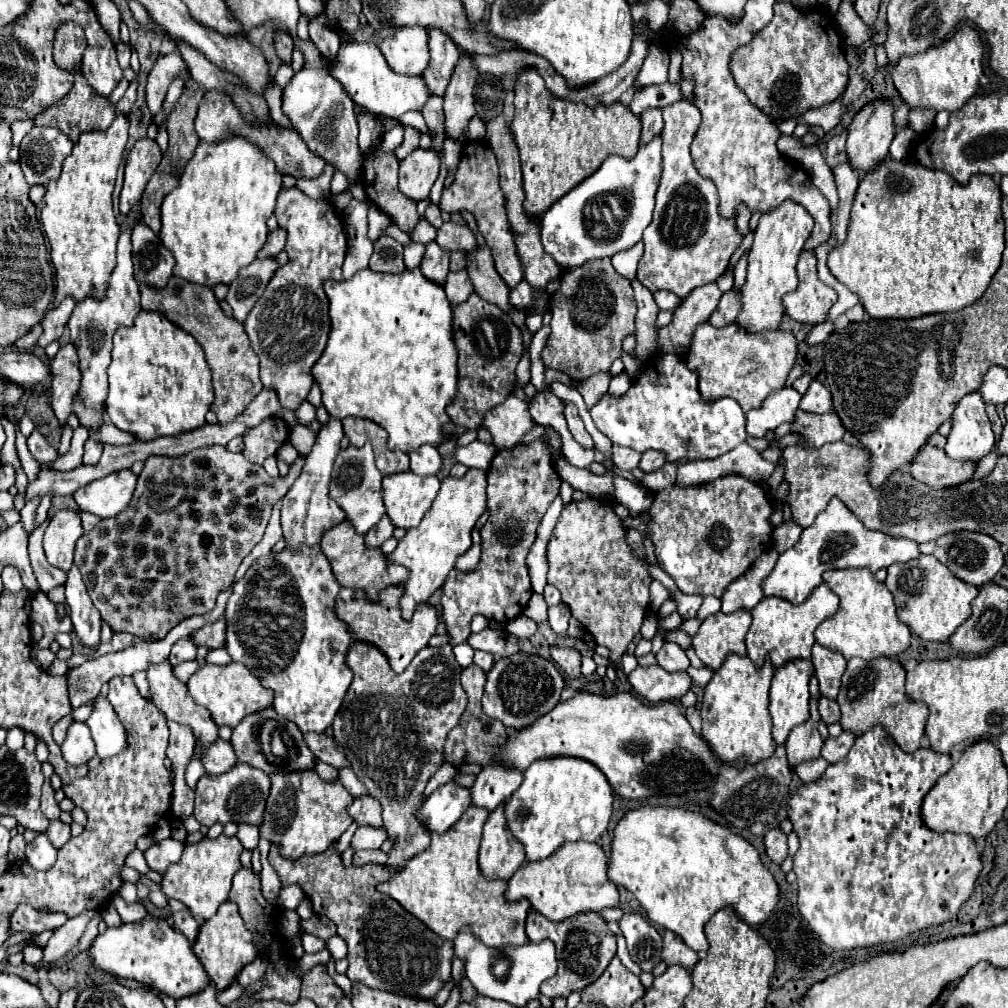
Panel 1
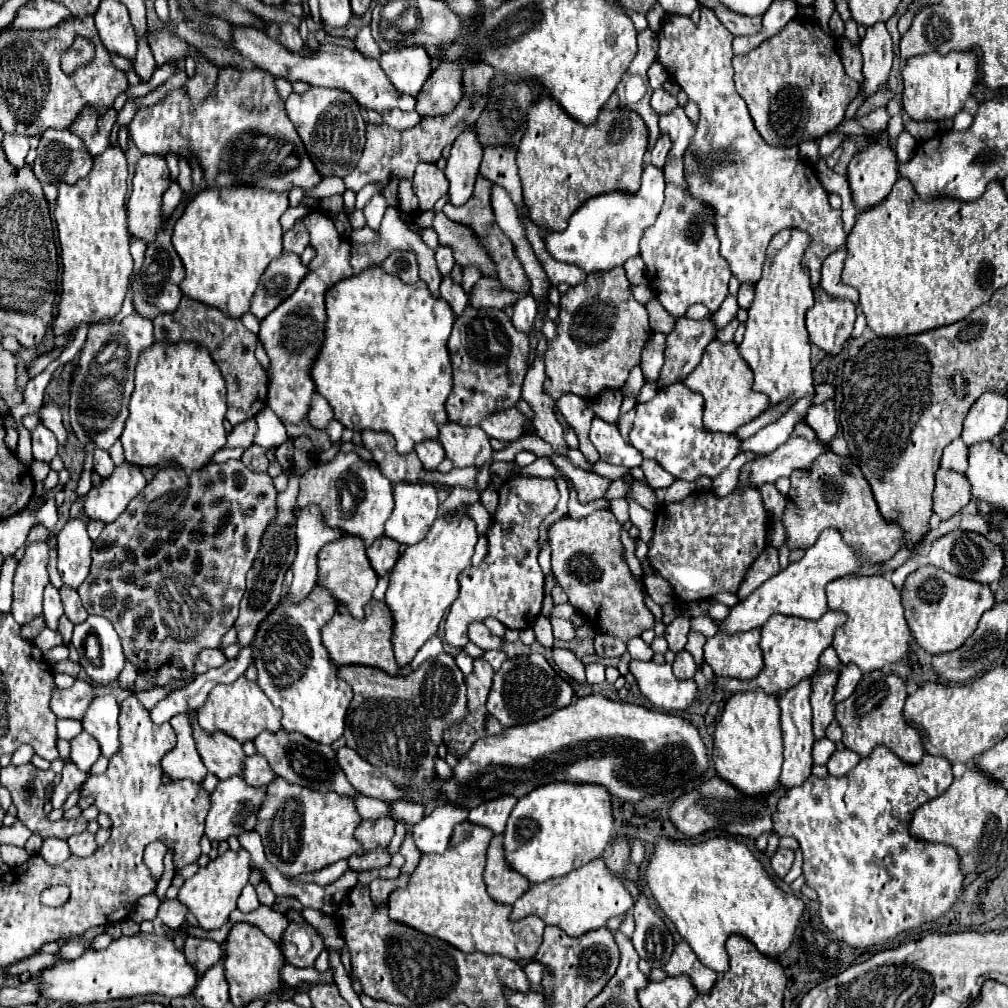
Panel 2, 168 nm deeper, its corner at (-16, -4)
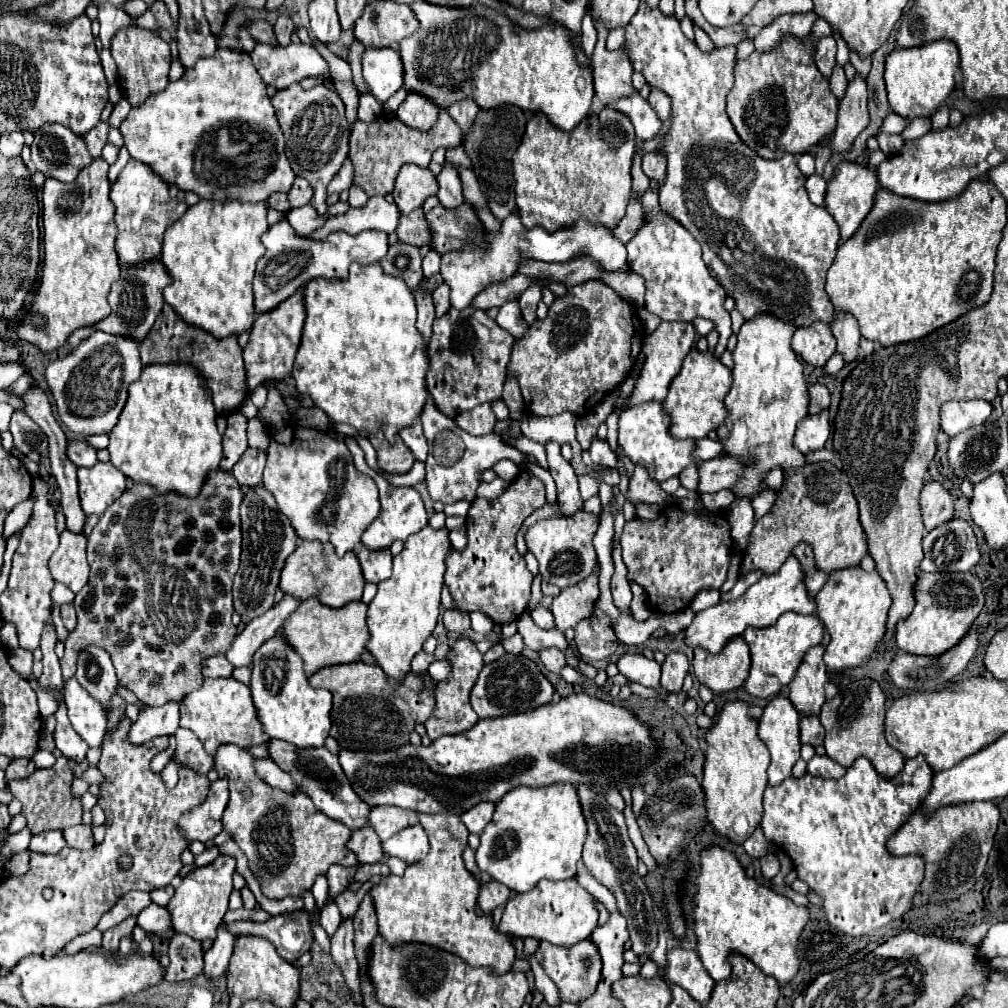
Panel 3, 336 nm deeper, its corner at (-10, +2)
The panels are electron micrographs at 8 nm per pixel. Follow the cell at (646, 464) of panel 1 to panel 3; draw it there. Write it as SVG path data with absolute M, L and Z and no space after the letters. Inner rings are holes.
M644 467L634 469L634 475L630 479L628 499L632 503L644 501L644 503L658 503L658 505L666 505L670 501L670 497L660 489L660 485L654 483L654 479L650 479L650 475L646 475Z

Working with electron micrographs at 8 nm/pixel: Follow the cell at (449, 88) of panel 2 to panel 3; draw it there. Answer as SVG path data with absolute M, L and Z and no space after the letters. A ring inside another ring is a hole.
M408 91L406 99L398 107L396 115L402 123L414 129L430 129L438 119L440 107L436 103L430 103L430 99L422 99L422 95L414 95L414 91Z

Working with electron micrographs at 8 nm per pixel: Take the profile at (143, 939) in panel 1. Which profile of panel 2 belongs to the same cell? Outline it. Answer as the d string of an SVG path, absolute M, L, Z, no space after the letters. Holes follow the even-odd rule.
M138 933L134 937L120 937L106 949L90 949L74 961L56 961L54 965L42 969L38 993L42 999L62 1001L66 1005L92 1005L150 993L186 997L194 991L196 981L196 971L184 961L184 953L174 947L170 937Z

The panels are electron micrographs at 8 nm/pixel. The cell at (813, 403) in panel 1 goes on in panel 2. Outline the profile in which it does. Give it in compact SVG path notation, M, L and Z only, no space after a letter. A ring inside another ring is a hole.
M826 401L824 405L812 405L812 409L808 409L804 421L814 429L818 441L828 443L838 431L834 401Z

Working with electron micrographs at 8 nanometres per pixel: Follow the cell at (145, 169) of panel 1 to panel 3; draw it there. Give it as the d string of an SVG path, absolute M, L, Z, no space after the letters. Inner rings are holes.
M130 159L128 165L122 169L120 177L110 189L110 199L116 207L116 227L118 227L116 251L120 265L138 265L140 261L158 257L166 227L178 221L180 215L188 209L186 203L172 199L168 195L166 183L162 183L162 179L158 179L158 175L150 171L150 167L138 163L138 159Z

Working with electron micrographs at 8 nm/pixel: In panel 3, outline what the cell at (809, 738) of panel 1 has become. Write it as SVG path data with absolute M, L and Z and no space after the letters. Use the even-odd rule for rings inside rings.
M812 647L802 665L798 667L794 679L788 683L790 687L790 701L794 703L796 711L802 717L816 717L820 713L824 697L824 687L828 683L828 669L822 661L824 647Z

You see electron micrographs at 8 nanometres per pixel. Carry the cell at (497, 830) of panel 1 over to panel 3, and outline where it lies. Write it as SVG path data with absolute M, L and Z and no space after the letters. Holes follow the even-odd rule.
M488 881L480 887L480 897L478 897L478 905L482 911L494 911L496 907L504 905L510 897L510 889L502 887L498 881Z

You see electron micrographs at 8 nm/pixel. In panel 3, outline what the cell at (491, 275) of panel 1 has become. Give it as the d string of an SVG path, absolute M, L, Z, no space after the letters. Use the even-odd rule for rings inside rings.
M424 209L412 211L410 215L402 215L396 233L402 243L410 243L416 247L430 245L430 225L426 223Z

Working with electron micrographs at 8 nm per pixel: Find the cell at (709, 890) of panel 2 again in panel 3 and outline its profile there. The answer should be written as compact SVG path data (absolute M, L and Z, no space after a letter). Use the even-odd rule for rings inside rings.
M712 845L700 853L692 919L696 951L714 981L730 977L730 963L726 959L730 951L746 955L766 975L776 977L780 985L796 975L796 945L808 921L808 909L748 877L732 851Z

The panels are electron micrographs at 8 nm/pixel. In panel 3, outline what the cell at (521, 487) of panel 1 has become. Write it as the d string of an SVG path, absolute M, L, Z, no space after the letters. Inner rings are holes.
M522 473L506 491L488 501L474 499L466 517L468 547L464 551L452 551L446 557L446 587L454 599L454 607L466 613L482 611L494 623L504 625L518 621L530 603L532 573L526 567L524 557L516 551L516 533L522 527L524 519L538 507L546 503L544 483L530 475Z

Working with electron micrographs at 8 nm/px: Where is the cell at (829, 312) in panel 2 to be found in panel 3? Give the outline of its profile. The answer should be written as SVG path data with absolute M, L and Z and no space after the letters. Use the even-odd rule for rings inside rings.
M812 323L810 327L796 329L792 337L794 351L810 365L826 365L830 355L836 351L834 335L828 323Z

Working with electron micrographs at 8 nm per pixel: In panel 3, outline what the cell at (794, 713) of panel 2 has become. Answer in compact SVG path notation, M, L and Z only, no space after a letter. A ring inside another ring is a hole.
M776 695L766 705L766 709L760 717L758 735L768 745L770 755L772 755L772 763L768 767L768 785L778 785L786 777L792 775L792 767L800 759L800 745L802 745L800 743L800 715L786 695Z

